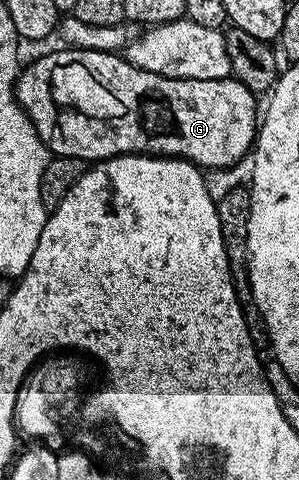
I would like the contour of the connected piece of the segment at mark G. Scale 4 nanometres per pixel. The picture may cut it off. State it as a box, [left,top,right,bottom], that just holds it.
[16,49,258,169]

